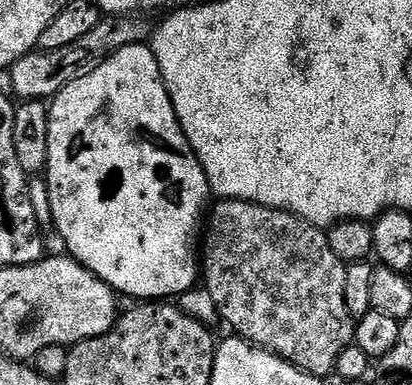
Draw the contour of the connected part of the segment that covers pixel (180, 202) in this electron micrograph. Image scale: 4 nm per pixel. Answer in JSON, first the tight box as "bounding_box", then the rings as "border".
{"bounding_box":[47,44,212,302],"border":[[[146,44],[125,46],[111,53],[106,60],[99,61],[92,67],[89,74],[69,82],[56,94],[49,104],[51,121],[49,122],[49,154],[47,155],[47,200],[51,203],[51,220],[63,239],[66,251],[72,260],[85,266],[97,278],[101,278],[114,288],[116,293],[136,296],[139,302],[159,302],[164,298],[178,298],[183,292],[196,287],[201,276],[201,264],[197,253],[201,248],[201,232],[195,229],[195,224],[202,225],[205,213],[208,211],[207,196],[212,195],[205,170],[195,157],[195,151],[185,138],[182,126],[179,125],[177,114],[173,110],[173,102],[165,90],[165,82],[161,78],[161,70],[157,66],[157,58],[153,50]]]}

